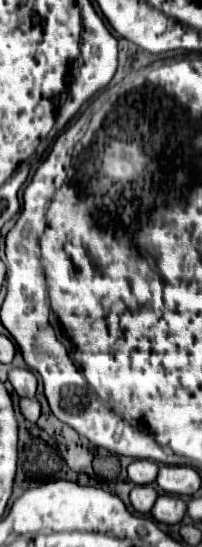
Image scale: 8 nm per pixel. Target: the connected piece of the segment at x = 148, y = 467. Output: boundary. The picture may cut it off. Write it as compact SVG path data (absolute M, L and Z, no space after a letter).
M136 459L134 463L128 465L128 477L136 485L150 485L154 483L158 475L158 463L146 461L146 459Z

